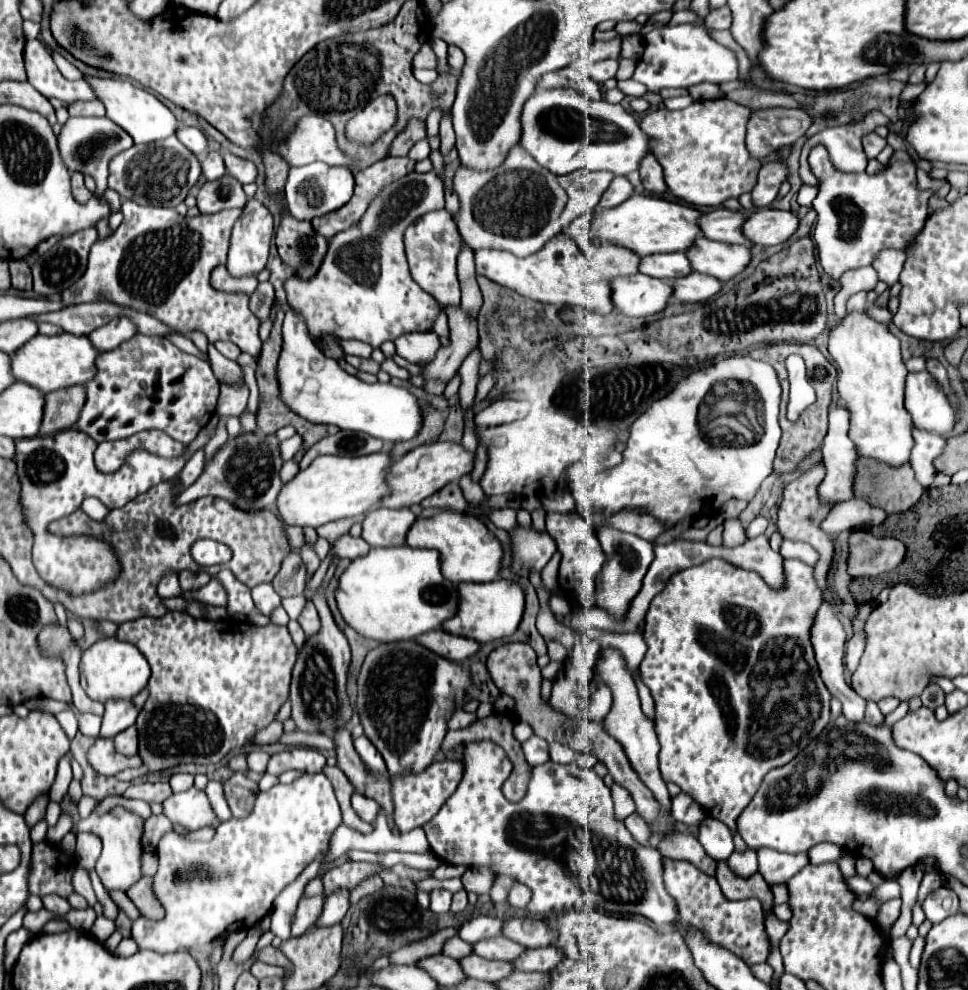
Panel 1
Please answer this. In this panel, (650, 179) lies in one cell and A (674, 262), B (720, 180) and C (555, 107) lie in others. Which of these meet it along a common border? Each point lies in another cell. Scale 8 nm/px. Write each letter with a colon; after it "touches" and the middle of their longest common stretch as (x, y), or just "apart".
A: apart
B: touches (662, 169)
C: touches (641, 159)

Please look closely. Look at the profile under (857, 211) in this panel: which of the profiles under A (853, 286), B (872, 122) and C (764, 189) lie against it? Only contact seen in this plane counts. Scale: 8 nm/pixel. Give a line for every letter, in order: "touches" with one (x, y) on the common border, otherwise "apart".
A: touches (854, 269)
B: touches (830, 161)
C: apart

